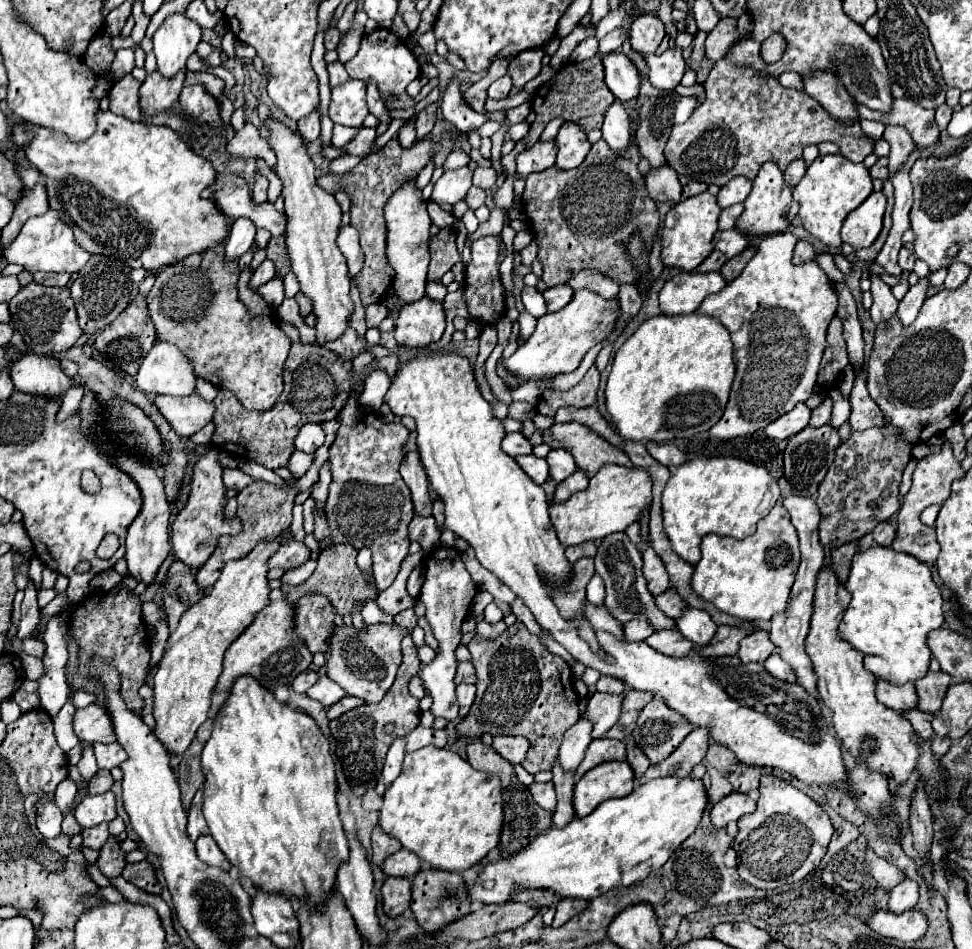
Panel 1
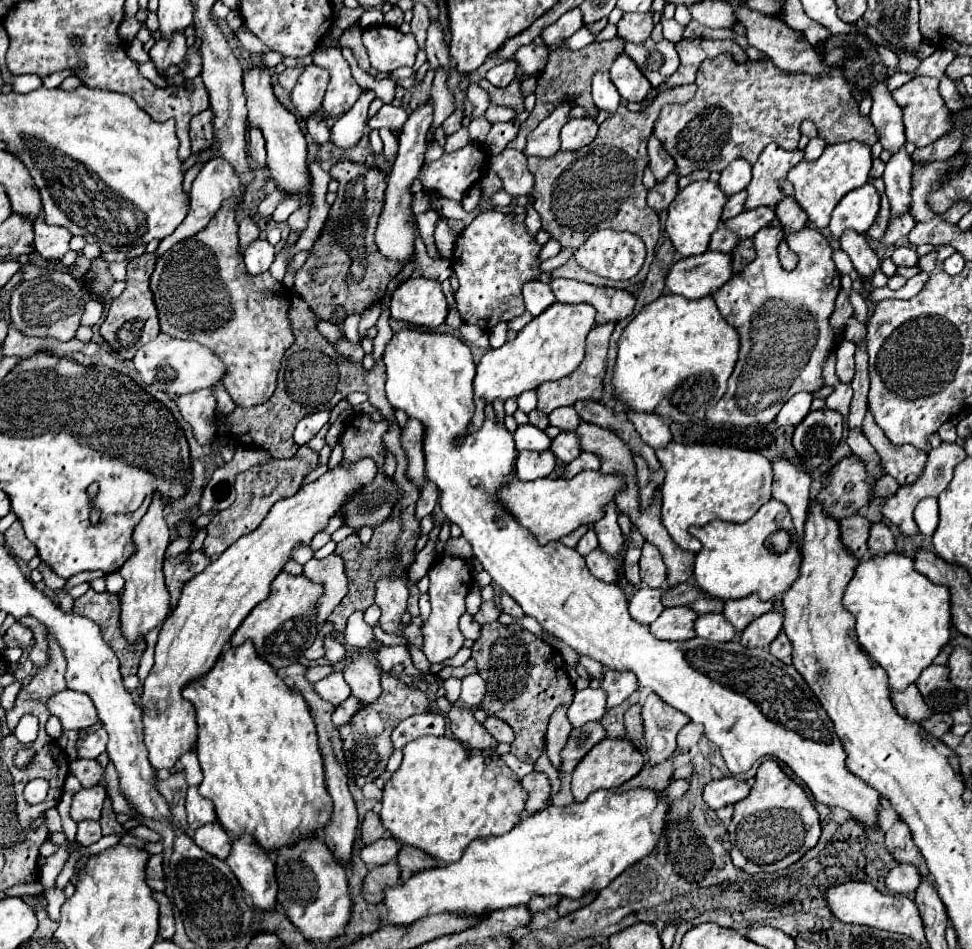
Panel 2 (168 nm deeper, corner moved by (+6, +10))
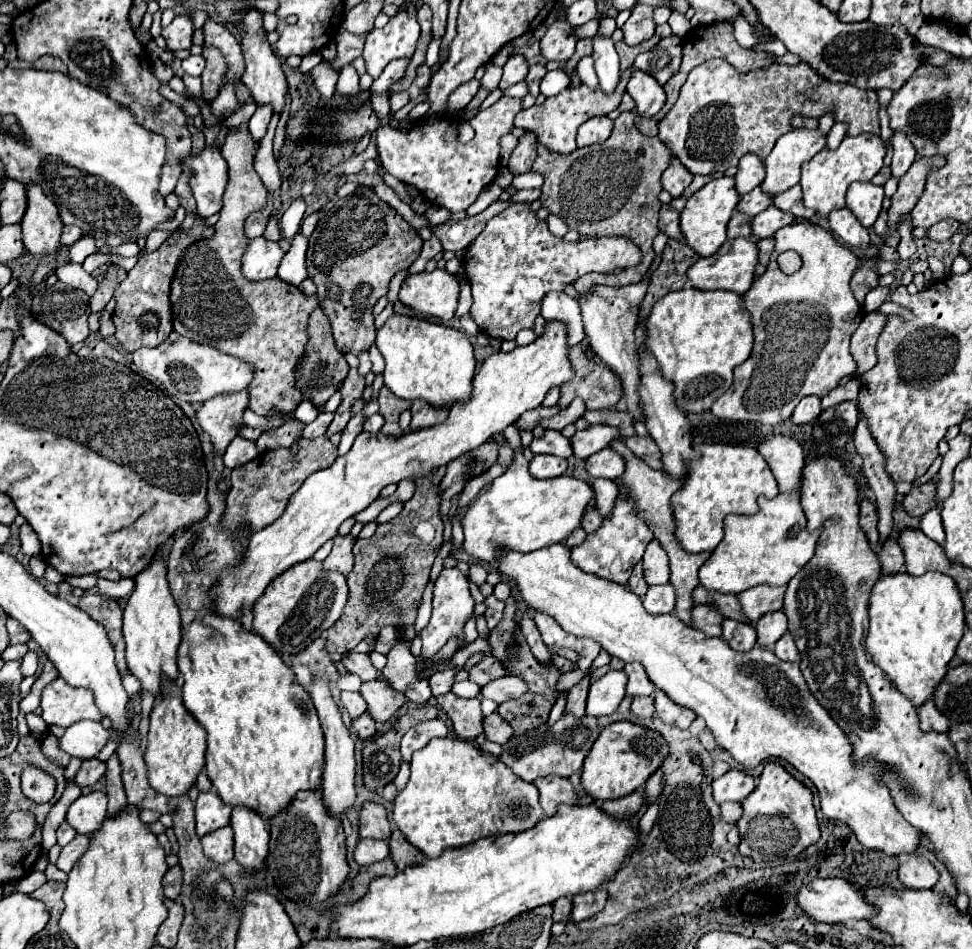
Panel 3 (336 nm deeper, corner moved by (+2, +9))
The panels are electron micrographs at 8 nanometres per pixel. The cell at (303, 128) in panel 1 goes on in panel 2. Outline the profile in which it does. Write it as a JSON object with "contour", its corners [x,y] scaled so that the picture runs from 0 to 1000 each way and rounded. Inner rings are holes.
{"contour":[[[324,67],[314,70],[303,93],[299,95],[301,110],[306,112],[306,116],[312,124],[316,124],[320,118],[330,114],[332,99],[336,95],[336,86],[338,86],[336,74],[332,74],[330,70],[324,70]]]}

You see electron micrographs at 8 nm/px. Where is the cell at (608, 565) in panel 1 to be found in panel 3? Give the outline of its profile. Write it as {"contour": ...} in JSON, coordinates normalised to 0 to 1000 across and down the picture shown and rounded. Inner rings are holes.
{"contour":[[[610,505],[610,517],[612,517],[612,536],[618,541],[620,547],[629,547],[635,515],[629,505]]]}

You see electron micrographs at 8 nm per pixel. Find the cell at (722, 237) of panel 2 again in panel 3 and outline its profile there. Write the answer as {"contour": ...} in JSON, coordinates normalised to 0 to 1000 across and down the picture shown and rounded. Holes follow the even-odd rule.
{"contour":[[[754,224],[750,237],[748,237],[748,252],[758,252],[758,250],[771,250],[773,248],[773,229],[771,227],[760,227]]]}

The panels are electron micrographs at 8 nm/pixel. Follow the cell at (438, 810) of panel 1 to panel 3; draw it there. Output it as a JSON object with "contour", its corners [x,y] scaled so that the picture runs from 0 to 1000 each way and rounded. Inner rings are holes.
{"contour":[[[443,779],[423,798],[421,825],[406,840],[406,869],[423,890],[450,905],[460,895],[472,895],[493,882],[534,878],[559,861],[548,825],[534,821],[513,798],[493,791],[474,779]]]}

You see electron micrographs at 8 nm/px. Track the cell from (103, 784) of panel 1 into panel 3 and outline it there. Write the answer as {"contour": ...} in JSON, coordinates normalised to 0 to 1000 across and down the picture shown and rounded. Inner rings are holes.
{"contour":[[[90,800],[83,804],[79,817],[77,817],[77,825],[81,829],[87,829],[87,827],[98,827],[104,819],[108,817],[108,804],[102,802],[102,800]]]}

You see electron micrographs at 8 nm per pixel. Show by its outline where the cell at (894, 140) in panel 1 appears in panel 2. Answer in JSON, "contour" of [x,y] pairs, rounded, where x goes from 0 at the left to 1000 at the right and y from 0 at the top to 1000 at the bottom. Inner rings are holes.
{"contour":[[[931,156],[921,160],[910,175],[910,204],[917,215],[917,230],[935,226],[937,221],[937,179],[939,171]]]}

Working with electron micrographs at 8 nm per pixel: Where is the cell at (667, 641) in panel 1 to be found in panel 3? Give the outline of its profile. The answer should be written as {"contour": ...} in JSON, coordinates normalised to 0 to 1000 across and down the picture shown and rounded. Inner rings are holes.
{"contour":[[[715,638],[711,642],[711,661],[719,663],[727,671],[740,671],[740,654],[744,654],[744,648],[740,648],[734,640]]]}

